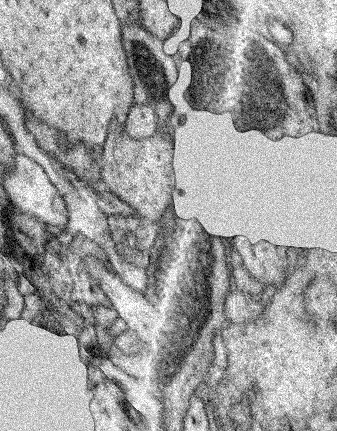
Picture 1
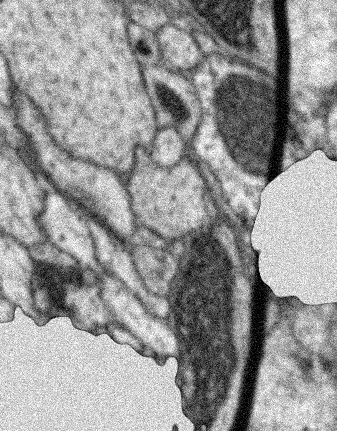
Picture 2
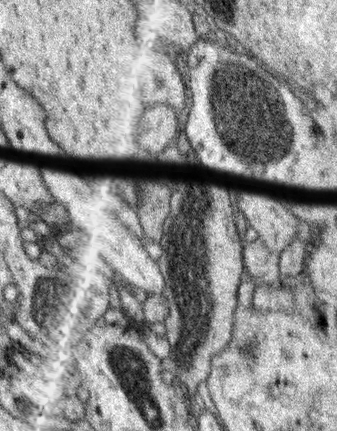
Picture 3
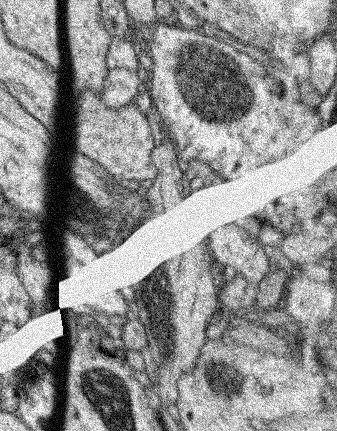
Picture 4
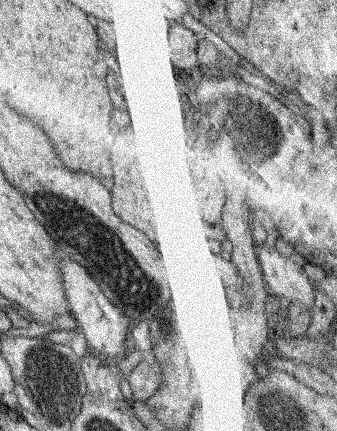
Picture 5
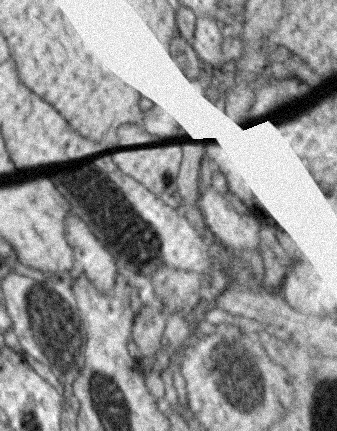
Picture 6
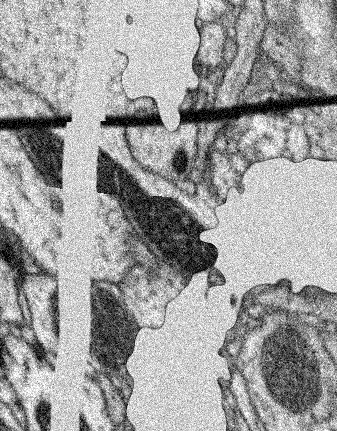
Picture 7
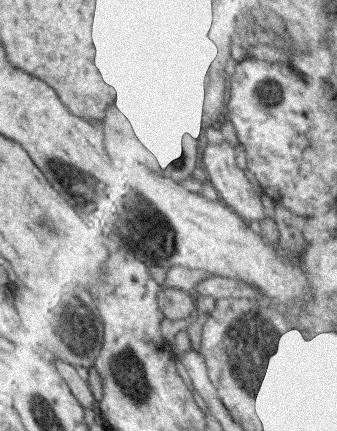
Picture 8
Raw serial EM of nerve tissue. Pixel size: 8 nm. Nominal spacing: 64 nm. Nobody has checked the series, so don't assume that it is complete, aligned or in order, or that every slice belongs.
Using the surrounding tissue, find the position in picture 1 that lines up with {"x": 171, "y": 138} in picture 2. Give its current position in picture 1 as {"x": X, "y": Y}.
{"x": 149, "y": 108}

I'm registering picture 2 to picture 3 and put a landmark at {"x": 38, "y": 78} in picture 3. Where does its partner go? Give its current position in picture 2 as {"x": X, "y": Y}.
{"x": 47, "y": 87}

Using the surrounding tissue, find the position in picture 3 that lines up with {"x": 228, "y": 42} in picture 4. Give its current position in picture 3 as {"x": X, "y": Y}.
{"x": 271, "y": 76}

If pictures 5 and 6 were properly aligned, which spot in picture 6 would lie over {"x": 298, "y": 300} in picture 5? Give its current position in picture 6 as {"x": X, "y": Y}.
{"x": 247, "y": 254}

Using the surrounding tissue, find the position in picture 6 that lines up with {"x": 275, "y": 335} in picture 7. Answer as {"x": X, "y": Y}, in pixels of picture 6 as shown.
{"x": 223, "y": 341}

